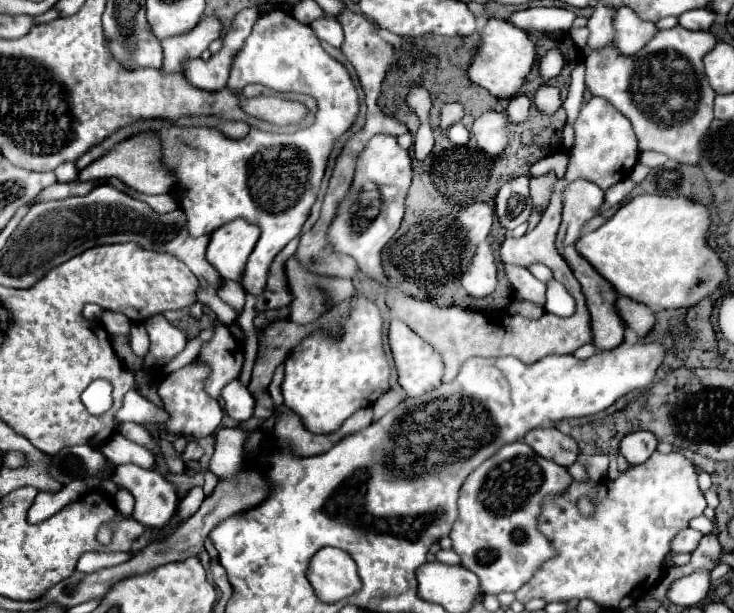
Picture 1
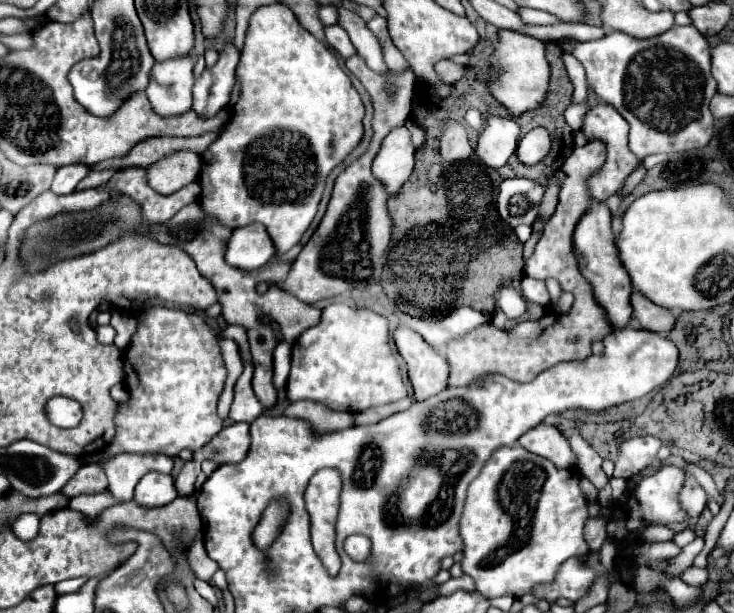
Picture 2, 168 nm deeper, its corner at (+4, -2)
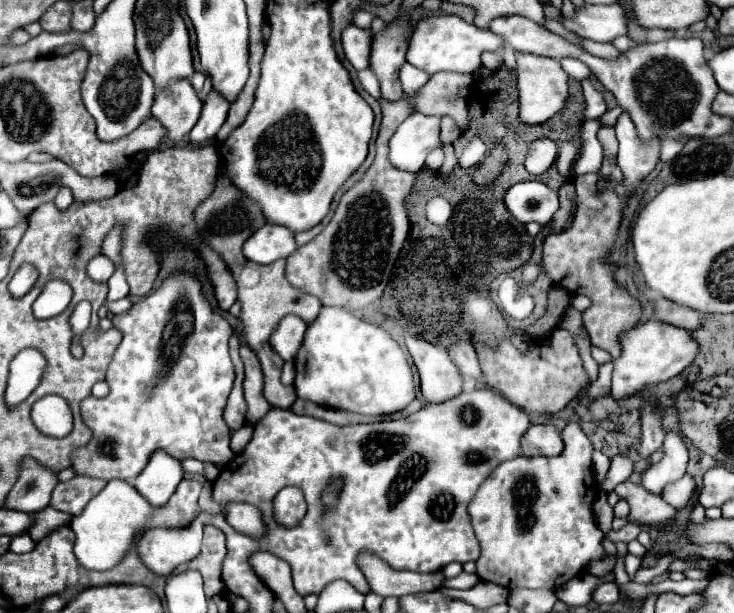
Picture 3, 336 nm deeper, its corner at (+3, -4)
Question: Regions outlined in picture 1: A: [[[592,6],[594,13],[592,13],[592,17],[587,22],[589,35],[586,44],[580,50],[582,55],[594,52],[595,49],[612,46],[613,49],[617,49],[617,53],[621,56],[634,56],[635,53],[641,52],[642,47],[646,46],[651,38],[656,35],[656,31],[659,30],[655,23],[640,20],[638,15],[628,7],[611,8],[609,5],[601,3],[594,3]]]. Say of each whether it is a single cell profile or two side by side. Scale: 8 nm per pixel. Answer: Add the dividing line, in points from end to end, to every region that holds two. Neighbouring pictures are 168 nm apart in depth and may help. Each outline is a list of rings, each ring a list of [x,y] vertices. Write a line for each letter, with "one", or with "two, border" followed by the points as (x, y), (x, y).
A: one

